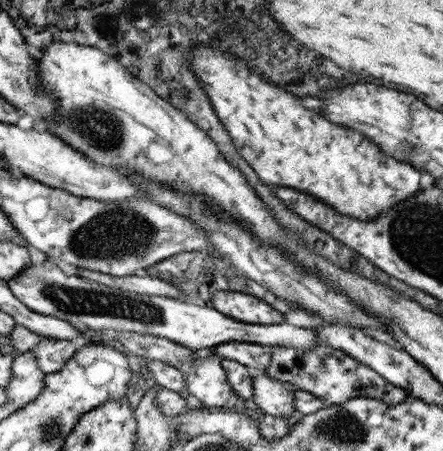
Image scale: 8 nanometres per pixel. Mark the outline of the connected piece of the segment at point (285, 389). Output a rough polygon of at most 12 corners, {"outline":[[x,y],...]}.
{"outline":[[265,372],[253,378],[254,403],[274,417],[300,416],[295,385]]}

